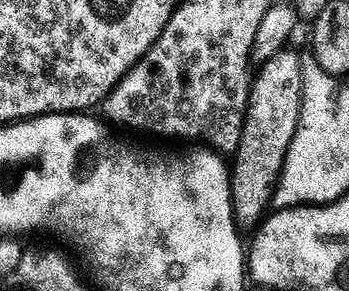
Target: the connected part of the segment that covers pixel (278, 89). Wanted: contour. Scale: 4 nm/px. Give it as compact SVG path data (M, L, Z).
M290 49L272 54L262 64L263 72L250 84L245 118L237 140L235 164L230 164L231 205L233 219L243 227L254 228L268 214L273 196L283 173L283 160L291 147L291 139L299 126L301 110L302 72L301 62Z

